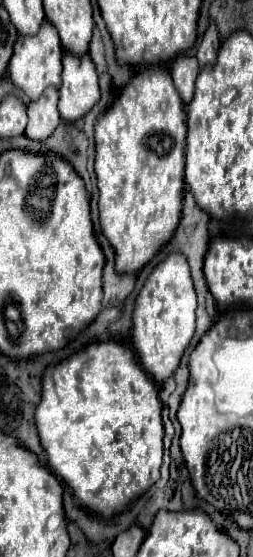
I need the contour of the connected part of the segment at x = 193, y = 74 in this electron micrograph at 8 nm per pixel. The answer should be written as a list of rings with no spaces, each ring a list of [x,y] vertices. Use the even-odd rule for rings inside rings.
[[[178,57],[172,65],[172,81],[182,101],[188,105],[194,97],[194,83],[198,77],[198,61],[194,57]]]

